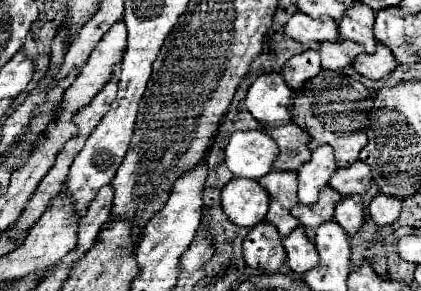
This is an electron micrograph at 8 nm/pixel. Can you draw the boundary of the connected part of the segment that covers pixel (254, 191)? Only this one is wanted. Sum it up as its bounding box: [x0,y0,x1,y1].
[222,178,270,228]

